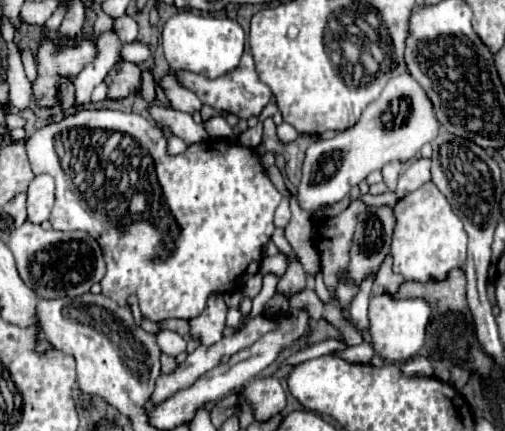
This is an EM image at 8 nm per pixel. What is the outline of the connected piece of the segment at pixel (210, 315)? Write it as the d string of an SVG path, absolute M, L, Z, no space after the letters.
M210 296L204 312L198 318L190 320L190 334L200 338L204 346L218 342L226 328L226 324L224 324L226 312L228 312L228 308L226 308L222 296Z

